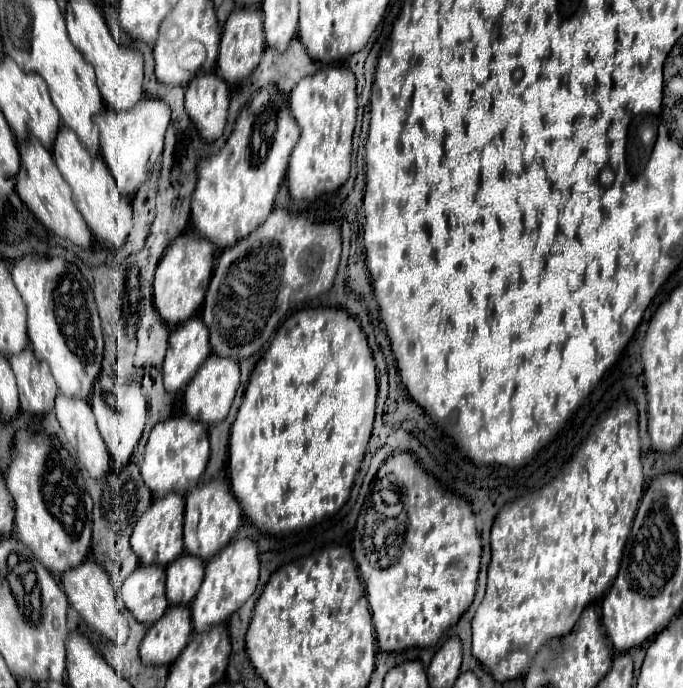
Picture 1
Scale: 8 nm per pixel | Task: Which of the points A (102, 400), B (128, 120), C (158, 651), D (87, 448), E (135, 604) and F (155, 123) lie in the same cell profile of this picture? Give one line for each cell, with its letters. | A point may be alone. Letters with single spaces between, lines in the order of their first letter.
A
B F
C
D
E

